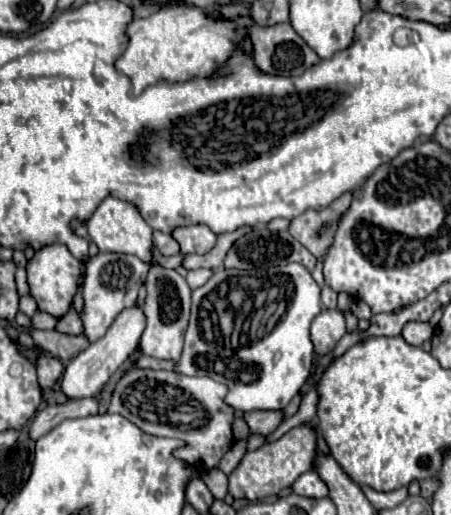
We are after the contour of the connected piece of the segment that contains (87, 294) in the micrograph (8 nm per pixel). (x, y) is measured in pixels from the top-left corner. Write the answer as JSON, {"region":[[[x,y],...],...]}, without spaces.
{"region":[[[101,252],[89,260],[89,264],[85,268],[83,290],[81,290],[83,312],[79,314],[79,318],[83,322],[83,334],[87,336],[87,340],[91,344],[107,332],[109,324],[113,324],[113,320],[117,318],[117,314],[123,308],[129,308],[129,304],[133,304],[133,300],[137,300],[139,286],[143,284],[147,272],[149,272],[147,262],[141,262],[135,256]]]}

